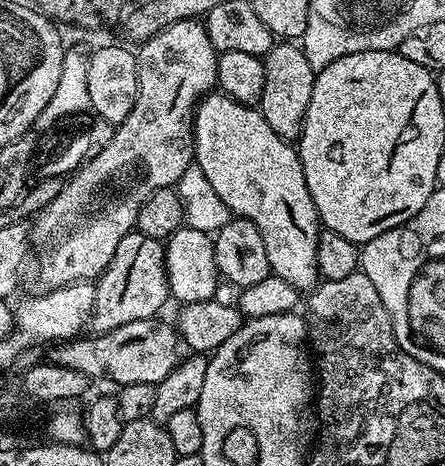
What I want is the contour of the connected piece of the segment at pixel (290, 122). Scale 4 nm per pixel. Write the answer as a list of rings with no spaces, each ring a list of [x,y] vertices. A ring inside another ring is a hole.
[[[277,43],[265,54],[265,78],[263,79],[263,95],[259,108],[263,119],[271,126],[271,131],[284,141],[296,142],[301,136],[301,128],[307,115],[307,107],[311,103],[313,78],[315,70],[307,59],[304,48],[297,43]]]

